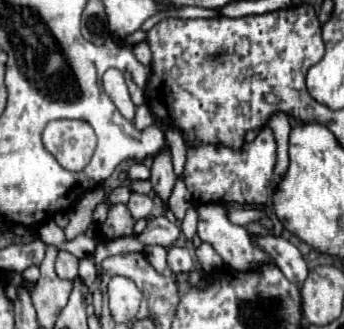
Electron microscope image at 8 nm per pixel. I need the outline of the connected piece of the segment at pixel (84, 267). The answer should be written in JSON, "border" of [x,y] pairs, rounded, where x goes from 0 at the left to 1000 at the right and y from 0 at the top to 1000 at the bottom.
{"border":[[[241,784],[230,796],[230,839],[241,845],[241,857],[253,857],[265,869],[265,851],[253,851],[247,839],[282,839],[282,815],[276,815],[276,796],[270,784]]]}

